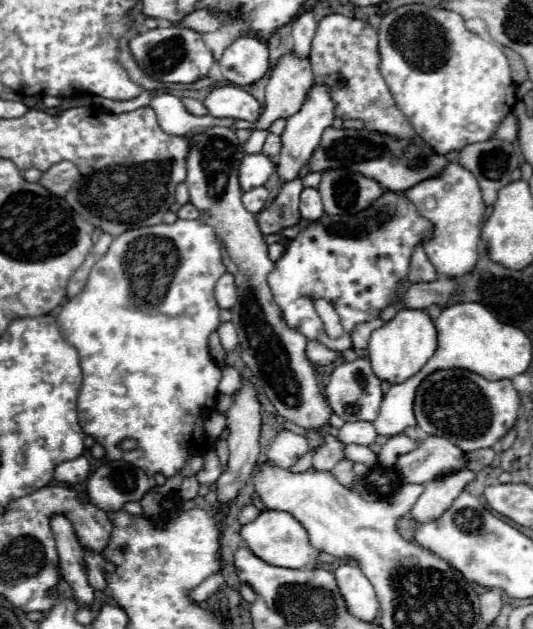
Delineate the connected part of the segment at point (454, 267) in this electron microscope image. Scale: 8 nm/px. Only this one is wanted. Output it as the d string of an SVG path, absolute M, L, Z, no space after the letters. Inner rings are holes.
M449 163L445 171L435 179L425 179L415 187L407 189L405 195L417 207L417 211L433 221L435 233L429 241L425 241L423 249L433 263L437 275L445 277L461 277L475 269L477 263L477 247L481 221L485 215L485 203L477 185L477 179L457 163Z

